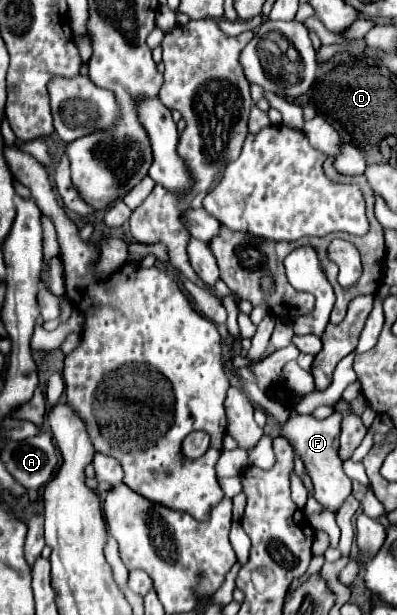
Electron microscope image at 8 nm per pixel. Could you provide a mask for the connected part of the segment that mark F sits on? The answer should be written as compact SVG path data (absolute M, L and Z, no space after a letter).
M334 412L332 416L318 420L314 416L300 416L300 414L290 414L284 424L280 424L280 436L284 436L294 452L302 458L306 472L314 484L314 498L326 506L328 510L336 512L346 496L352 490L350 478L342 470L342 460L340 460L340 446L338 446L338 436L340 436L340 426L342 426L342 414Z

